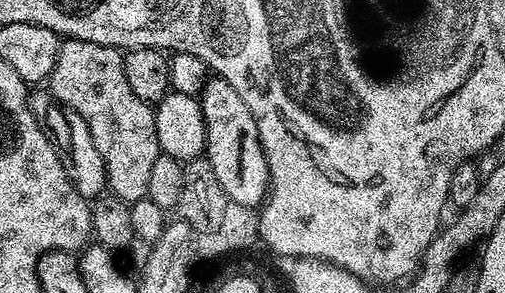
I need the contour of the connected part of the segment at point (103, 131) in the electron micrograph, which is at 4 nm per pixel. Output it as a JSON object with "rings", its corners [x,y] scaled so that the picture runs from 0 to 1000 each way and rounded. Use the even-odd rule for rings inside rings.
{"rings":[[[152,130],[121,140],[115,205],[103,235],[103,256],[91,273],[91,294],[97,294],[93,304],[101,331],[117,358],[131,375],[154,382],[154,396],[170,410],[170,437],[178,437],[178,464],[186,464],[186,505],[202,519],[214,604],[212,645],[255,696],[293,672],[297,584],[305,546],[313,546],[319,526],[309,447],[309,379],[303,352],[281,341],[265,321],[265,300],[257,300],[257,273],[250,273],[246,184],[226,157],[178,150]]]}

